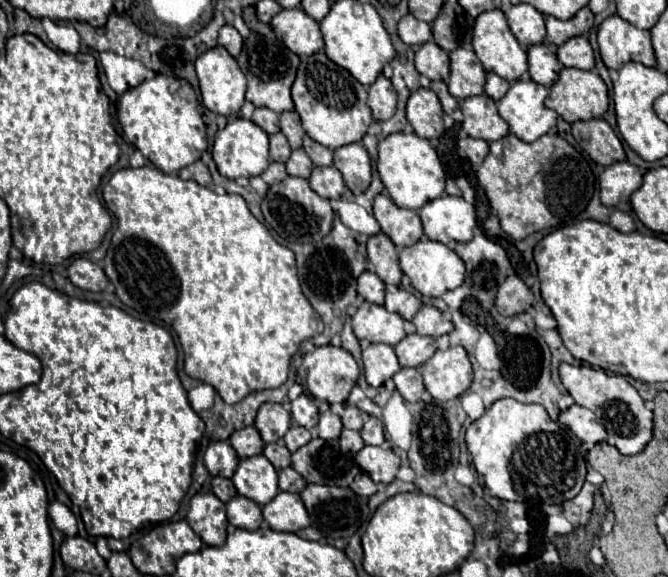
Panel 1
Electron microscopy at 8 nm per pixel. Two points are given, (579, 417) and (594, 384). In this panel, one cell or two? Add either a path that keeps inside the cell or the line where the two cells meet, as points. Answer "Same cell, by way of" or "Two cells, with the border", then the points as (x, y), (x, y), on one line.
Two cells, with the border (576, 403), (579, 406), (589, 408), (597, 416), (607, 431), (607, 441)

